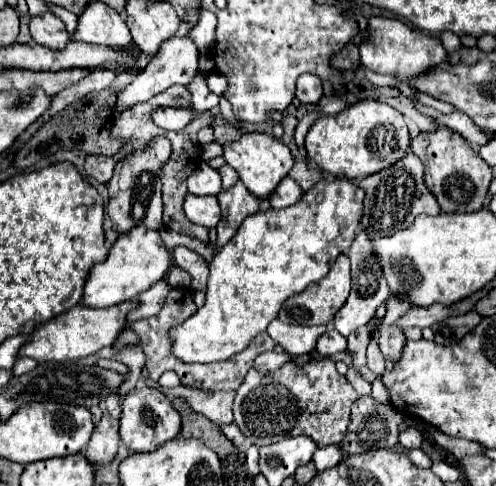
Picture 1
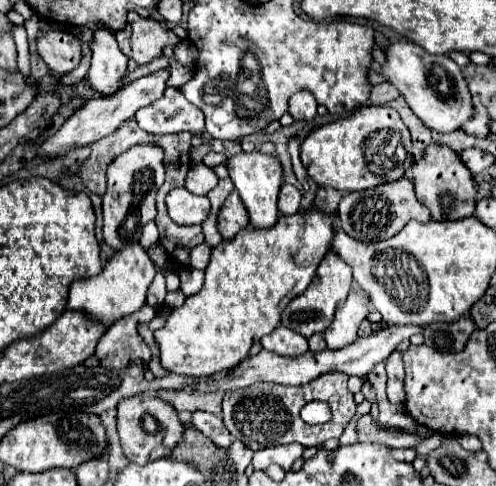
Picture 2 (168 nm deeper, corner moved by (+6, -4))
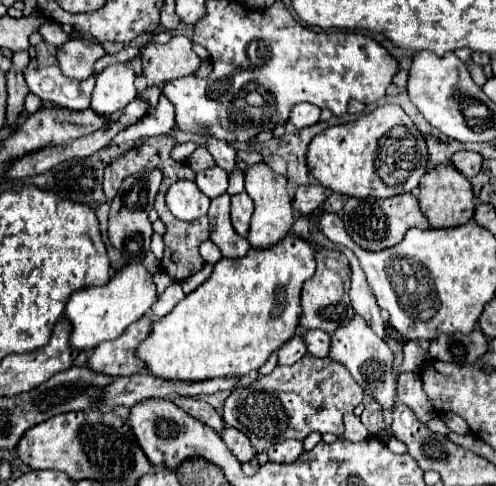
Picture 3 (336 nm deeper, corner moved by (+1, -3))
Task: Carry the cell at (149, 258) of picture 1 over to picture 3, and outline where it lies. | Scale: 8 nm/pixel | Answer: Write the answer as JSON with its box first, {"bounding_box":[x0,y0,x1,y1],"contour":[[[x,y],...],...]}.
{"bounding_box":[66,263,156,351],"contour":[[[128,263],[114,277],[100,287],[86,287],[76,291],[68,305],[66,317],[72,323],[72,347],[80,351],[90,351],[98,343],[116,339],[130,323],[140,319],[156,301],[156,285],[152,281],[152,273],[142,263]]]}

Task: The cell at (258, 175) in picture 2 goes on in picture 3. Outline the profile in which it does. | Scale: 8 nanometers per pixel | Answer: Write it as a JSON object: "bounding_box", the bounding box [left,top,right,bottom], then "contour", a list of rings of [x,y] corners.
{"bounding_box":[244,161,294,247],"contour":[[[264,161],[250,165],[244,171],[244,189],[254,201],[254,215],[252,215],[252,225],[250,225],[250,235],[248,241],[252,247],[270,247],[282,239],[294,223],[294,209],[292,209],[292,197],[288,193],[288,181],[284,175],[274,173]]]}

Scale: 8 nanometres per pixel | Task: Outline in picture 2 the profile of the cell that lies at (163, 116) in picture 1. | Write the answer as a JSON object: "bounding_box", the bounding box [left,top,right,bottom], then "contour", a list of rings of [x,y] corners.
{"bounding_box":[135,88,207,140],"contour":[[[167,88],[165,94],[161,96],[161,100],[155,100],[153,104],[145,106],[145,108],[139,108],[137,114],[135,114],[135,122],[149,134],[175,134],[175,132],[191,132],[195,136],[203,136],[205,140],[207,134],[205,134],[205,120],[203,120],[203,112],[197,110],[195,104],[191,104],[181,92],[177,92],[177,88]]]}

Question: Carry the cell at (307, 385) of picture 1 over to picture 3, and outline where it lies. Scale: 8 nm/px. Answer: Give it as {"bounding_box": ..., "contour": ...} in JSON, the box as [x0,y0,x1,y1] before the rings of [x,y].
{"bounding_box":[222,355,364,453],"contour":[[[304,355],[298,363],[294,363],[290,367],[278,365],[270,375],[264,375],[264,377],[256,379],[250,387],[234,389],[224,403],[222,417],[224,417],[224,423],[228,427],[234,427],[234,429],[242,431],[250,439],[252,447],[258,453],[262,453],[262,451],[268,451],[272,445],[282,443],[286,439],[304,441],[312,431],[334,433],[334,435],[340,437],[342,431],[344,431],[342,415],[346,411],[354,411],[354,407],[358,403],[362,403],[362,397],[364,397],[364,389],[354,381],[354,377],[348,373],[348,369],[342,363],[332,361],[328,357],[318,359],[314,355]]]}

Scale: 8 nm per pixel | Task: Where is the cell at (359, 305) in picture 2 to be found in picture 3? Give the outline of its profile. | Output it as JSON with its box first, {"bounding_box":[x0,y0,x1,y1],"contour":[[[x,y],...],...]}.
{"bounding_box":[330,315,396,409],"contour":[[[354,315],[354,319],[350,319],[348,325],[342,325],[332,333],[330,359],[344,363],[346,369],[354,375],[356,383],[362,385],[364,391],[372,395],[372,399],[376,399],[382,409],[394,407],[396,403],[396,373],[392,369],[394,355],[360,315]]]}

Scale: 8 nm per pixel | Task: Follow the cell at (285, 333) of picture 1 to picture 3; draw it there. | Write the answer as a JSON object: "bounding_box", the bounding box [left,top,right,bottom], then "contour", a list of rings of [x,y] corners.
{"bounding_box":[276,335,308,365],"contour":[[[294,335],[276,353],[278,353],[278,365],[294,365],[298,359],[302,359],[308,353],[308,349],[302,335]]]}

